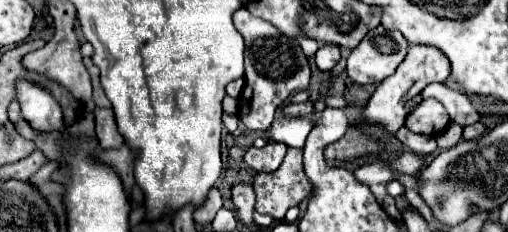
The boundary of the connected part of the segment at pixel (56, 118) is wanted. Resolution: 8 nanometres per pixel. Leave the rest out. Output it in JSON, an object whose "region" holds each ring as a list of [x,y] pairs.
{"region":[[[18,80],[16,88],[18,88],[18,102],[22,106],[22,116],[32,124],[32,128],[40,132],[64,130],[62,110],[46,90],[24,80]]]}

